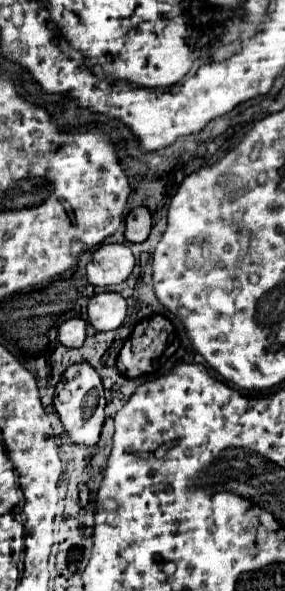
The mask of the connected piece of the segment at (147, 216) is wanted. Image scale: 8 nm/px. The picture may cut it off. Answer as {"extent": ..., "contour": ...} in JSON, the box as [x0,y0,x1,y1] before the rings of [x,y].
{"extent":[125,207,151,243],"contour":[[[135,207],[125,217],[125,239],[131,243],[143,243],[151,231],[151,213],[147,207]]]}

